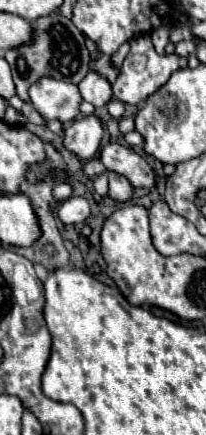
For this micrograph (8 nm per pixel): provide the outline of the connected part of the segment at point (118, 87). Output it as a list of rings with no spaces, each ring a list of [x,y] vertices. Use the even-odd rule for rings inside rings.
[[[139,35],[135,37],[131,43],[129,55],[125,57],[121,69],[119,69],[119,77],[113,83],[113,95],[121,101],[121,103],[129,103],[129,105],[143,105],[145,99],[149,95],[153,95],[159,87],[163,87],[167,83],[167,79],[171,77],[171,73],[175,73],[181,67],[187,67],[187,59],[179,57],[175,53],[171,55],[157,55],[153,49],[153,43],[149,39],[149,35]]]

